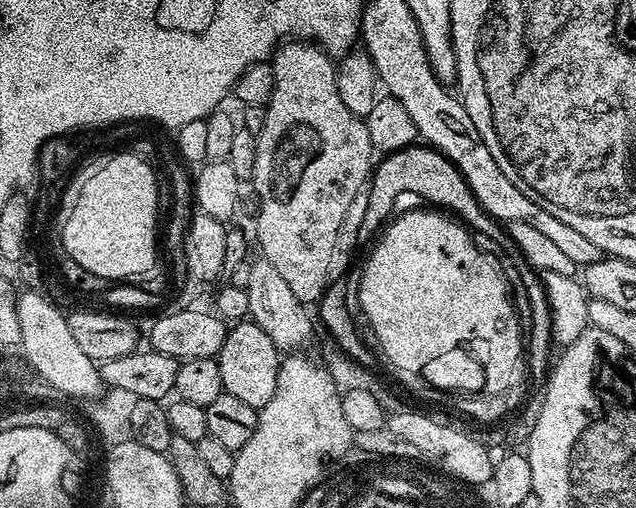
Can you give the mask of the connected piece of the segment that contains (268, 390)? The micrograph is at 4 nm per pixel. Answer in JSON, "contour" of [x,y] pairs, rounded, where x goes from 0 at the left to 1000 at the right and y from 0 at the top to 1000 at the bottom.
{"contour":[[[396,630],[369,632],[355,652],[355,667],[341,707],[354,774],[371,780],[384,795],[396,795],[403,809],[418,799],[421,787],[428,787],[428,772],[434,772],[440,691],[434,677],[428,677],[415,646],[409,646]]]}

